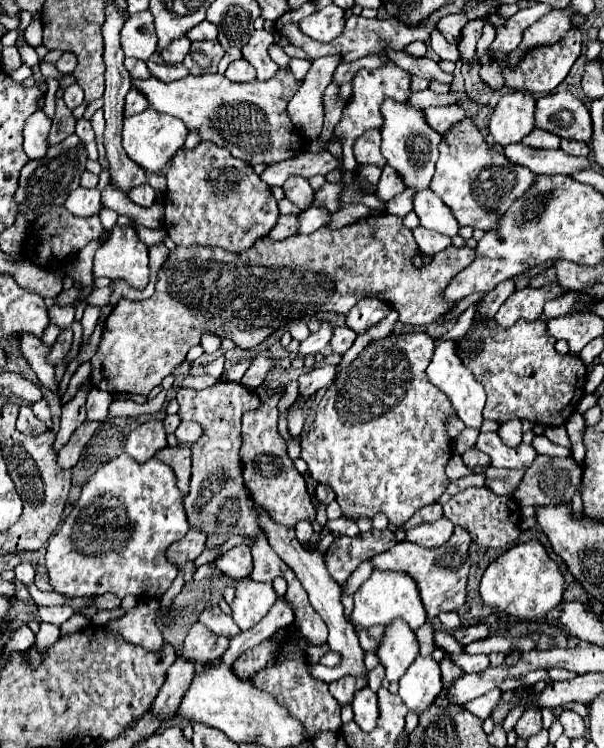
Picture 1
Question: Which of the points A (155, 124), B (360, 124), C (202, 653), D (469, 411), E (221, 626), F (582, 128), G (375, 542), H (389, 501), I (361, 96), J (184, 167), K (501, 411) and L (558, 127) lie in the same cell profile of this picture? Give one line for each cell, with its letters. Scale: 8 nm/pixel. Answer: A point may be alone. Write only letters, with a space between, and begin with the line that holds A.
A
B I
C
D
E
F L
G
H
J
K

